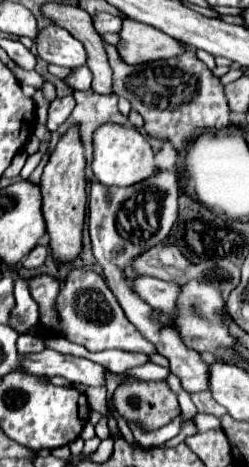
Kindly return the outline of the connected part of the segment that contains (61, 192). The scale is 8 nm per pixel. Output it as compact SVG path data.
M70 126L60 136L56 150L52 150L40 180L42 210L46 218L46 230L50 234L50 248L56 260L74 260L82 250L82 228L86 214L84 166L86 166L86 156L80 140L80 130L76 126Z

